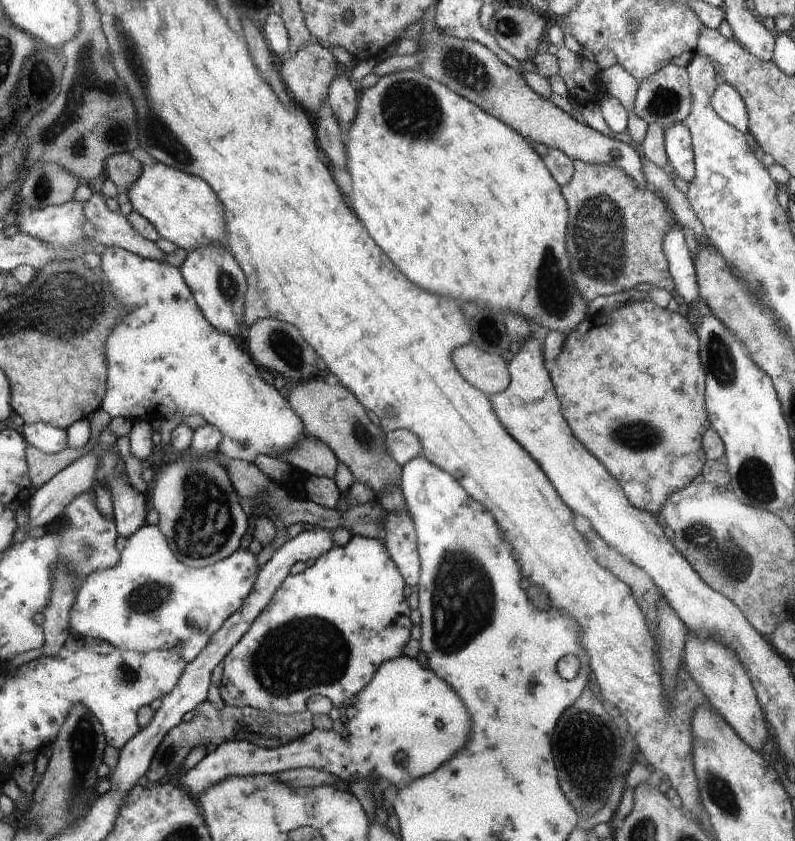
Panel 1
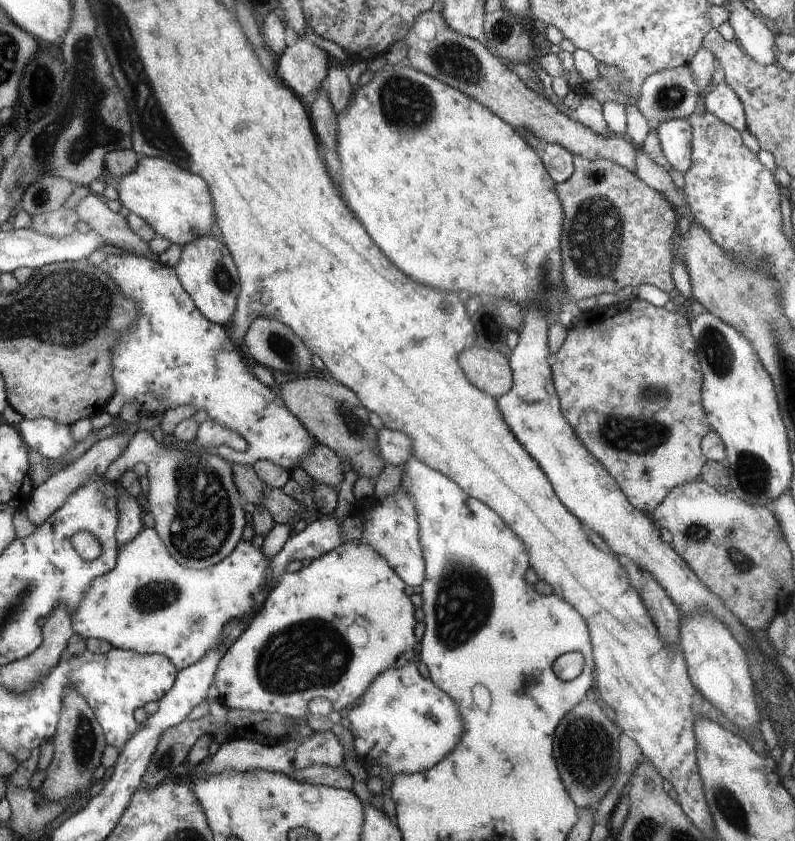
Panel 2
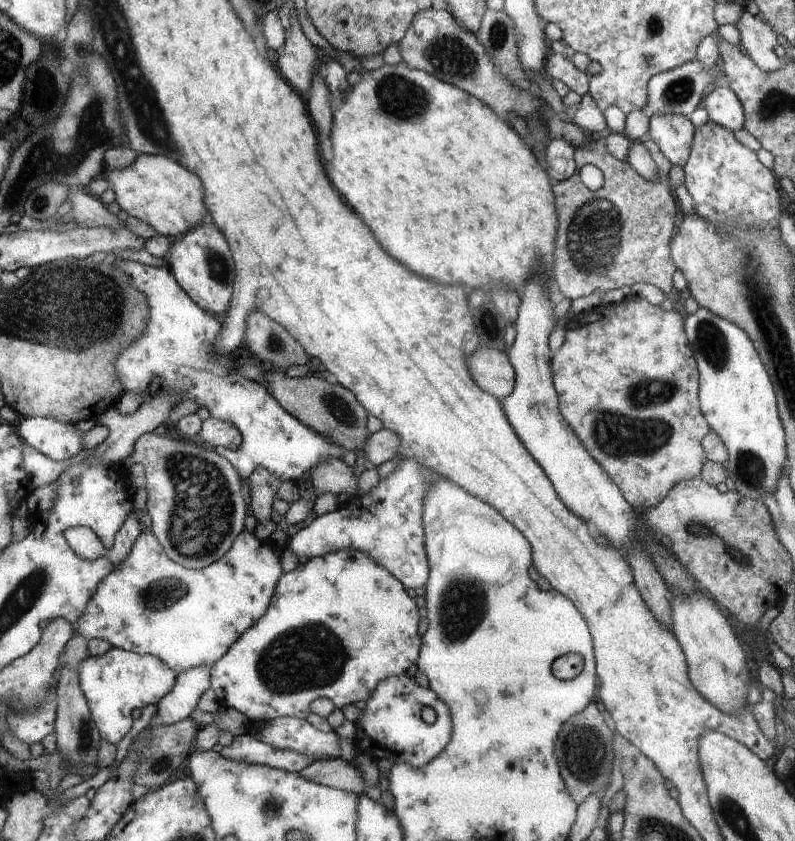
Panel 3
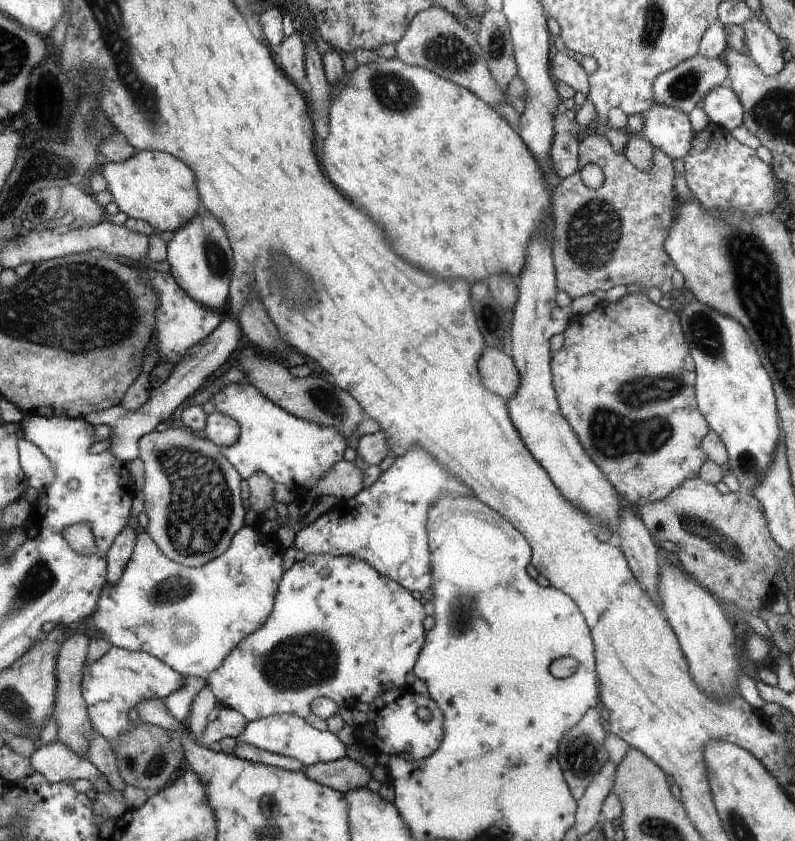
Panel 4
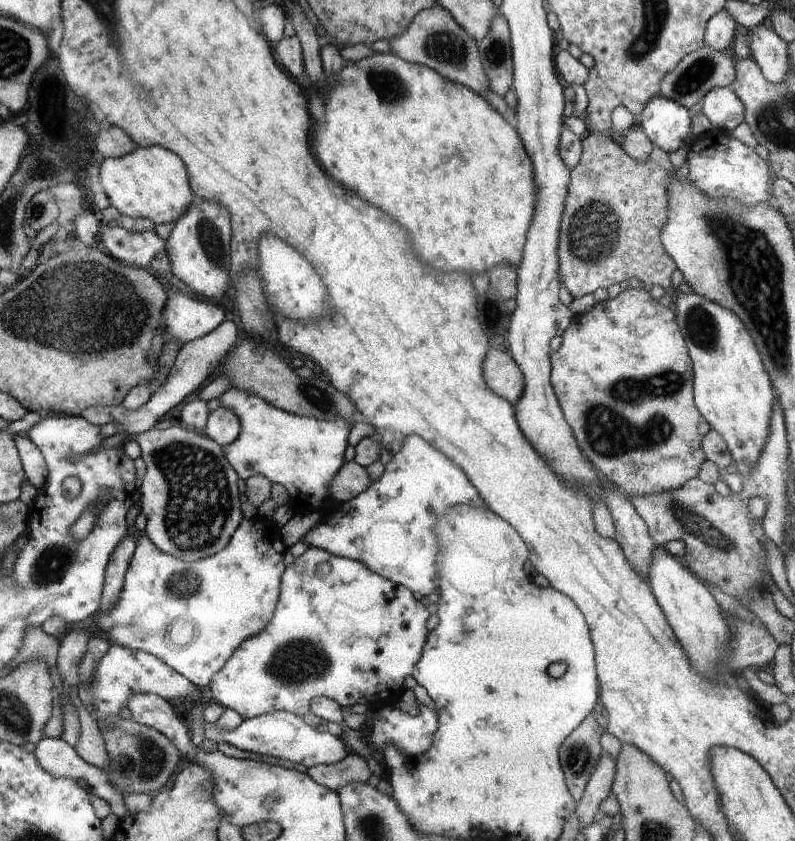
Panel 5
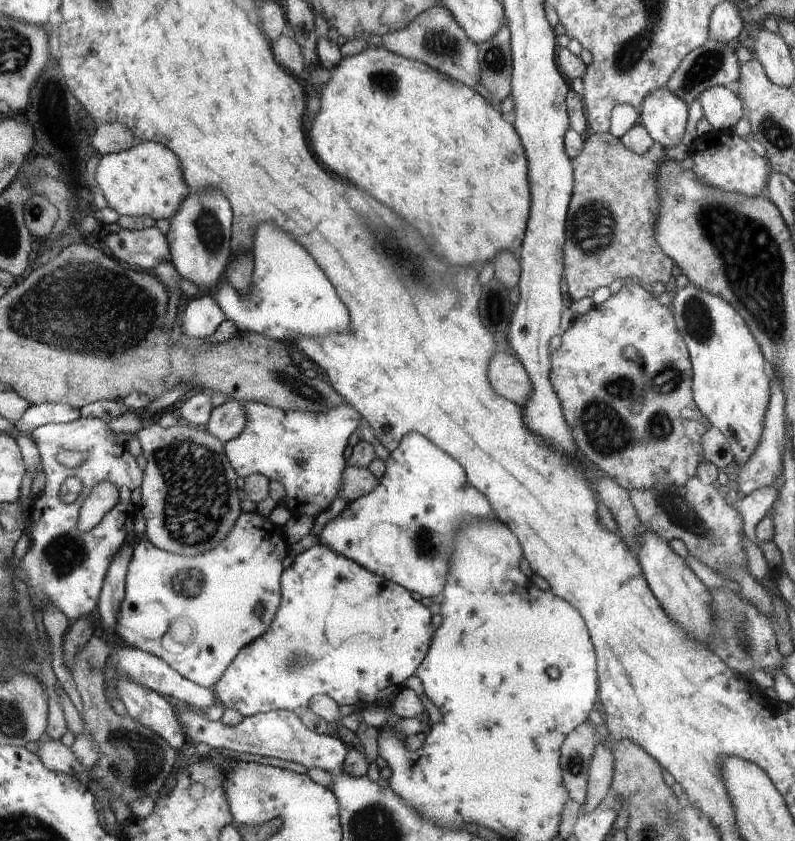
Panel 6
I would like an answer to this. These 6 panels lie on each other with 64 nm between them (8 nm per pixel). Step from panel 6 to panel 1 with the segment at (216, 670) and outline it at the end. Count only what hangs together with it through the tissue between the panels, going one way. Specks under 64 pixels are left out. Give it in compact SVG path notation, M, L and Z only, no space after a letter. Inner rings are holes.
M144 524L144 526L140 526L134 534L130 534L128 538L124 538L124 536L118 536L116 538L116 542L114 542L114 546L120 552L120 562L116 566L113 566L112 569L104 568L102 570L92 570L91 574L85 577L83 582L83 586L79 588L77 592L76 598L74 600L74 606L70 608L70 620L68 624L70 624L71 634L85 638L93 638L100 639L104 642L109 642L115 648L119 648L120 650L126 651L136 651L139 653L148 653L152 651L160 651L160 650L175 650L176 646L180 646L180 652L178 652L178 656L186 662L191 663L199 654L206 648L209 639L212 634L216 634L222 625L228 620L234 612L238 612L240 608L242 608L244 602L252 592L252 586L254 586L254 582L256 582L256 578L258 578L258 574L261 568L258 568L258 564L256 564L256 556L249 552L249 550L237 550L234 554L231 554L228 558L224 560L220 560L215 562L210 566L206 566L204 568L194 568L190 566L186 566L183 562L180 562L176 558L176 555L173 554L172 550L170 550L170 546L168 546L168 542L166 542L166 538L164 538L164 534L160 532L160 529L157 525Z

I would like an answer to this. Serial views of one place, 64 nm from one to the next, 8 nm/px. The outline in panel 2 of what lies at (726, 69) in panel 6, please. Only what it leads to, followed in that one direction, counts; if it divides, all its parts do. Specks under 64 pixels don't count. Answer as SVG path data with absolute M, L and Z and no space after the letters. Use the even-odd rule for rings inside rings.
M684 65L664 69L648 76L642 84L642 90L635 105L648 124L655 127L666 120L687 119L692 116L698 104L698 94L700 94L700 88L694 80L694 74L688 65Z

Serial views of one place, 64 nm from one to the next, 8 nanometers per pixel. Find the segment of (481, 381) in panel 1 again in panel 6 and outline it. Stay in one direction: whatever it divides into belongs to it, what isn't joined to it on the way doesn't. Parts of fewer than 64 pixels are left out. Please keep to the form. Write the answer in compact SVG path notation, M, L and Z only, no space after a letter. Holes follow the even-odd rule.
M497 349L494 352L490 358L488 378L500 396L518 406L524 406L532 396L532 382L522 362L508 350Z

